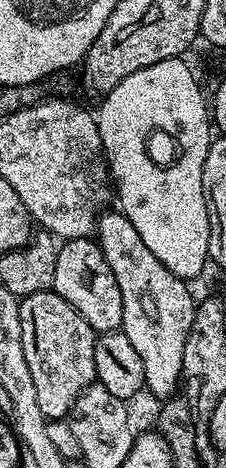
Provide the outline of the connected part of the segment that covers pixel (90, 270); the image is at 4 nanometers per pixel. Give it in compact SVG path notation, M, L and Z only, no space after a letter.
M87 238L67 239L58 249L58 264L54 264L54 284L52 289L66 304L70 304L90 324L97 335L111 330L119 330L124 325L122 320L122 292L99 241Z

